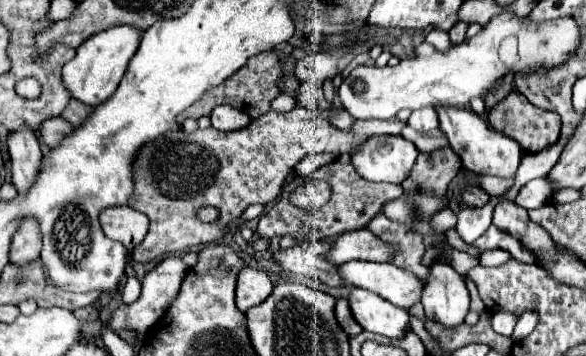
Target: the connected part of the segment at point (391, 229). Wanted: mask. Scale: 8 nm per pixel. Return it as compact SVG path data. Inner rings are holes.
M377 214L369 224L367 230L371 230L375 236L379 236L383 242L395 246L391 264L395 264L401 270L413 272L419 278L427 278L427 268L421 266L421 256L425 252L423 238L417 234L411 234L411 230L403 230L403 226L393 224L383 214Z

